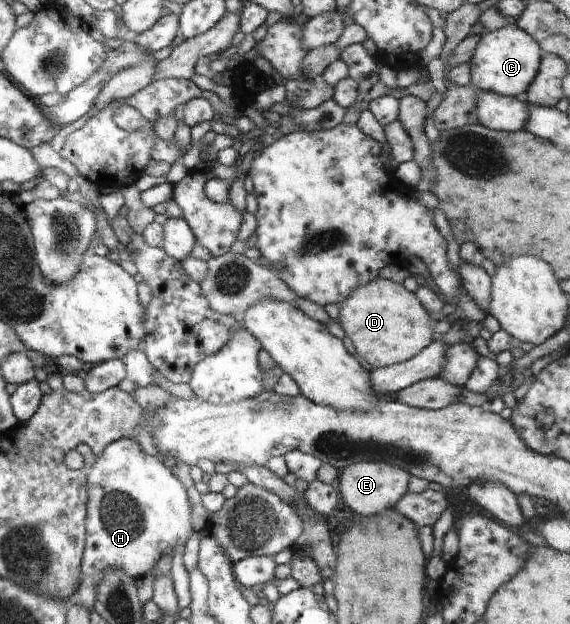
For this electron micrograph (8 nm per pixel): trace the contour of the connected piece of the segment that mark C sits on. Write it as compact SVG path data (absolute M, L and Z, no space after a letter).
M516 24L489 31L483 35L469 60L471 64L471 84L478 90L490 91L499 95L526 101L529 84L536 78L541 63L542 50L532 36L520 30Z

